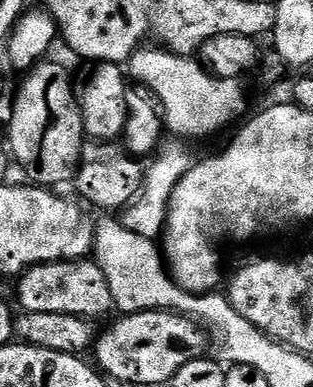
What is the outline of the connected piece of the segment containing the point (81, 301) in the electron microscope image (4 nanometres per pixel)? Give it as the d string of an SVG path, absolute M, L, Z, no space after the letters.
M90 258L80 261L57 260L56 262L48 262L47 264L37 264L31 268L27 268L21 276L17 277L16 284L18 284L18 300L22 303L22 306L20 306L22 312L35 312L36 314L72 314L73 316L83 316L91 322L98 322L101 316L106 316L109 312L113 313L115 311L112 290L108 290L108 278L104 278L104 270L100 270L100 266Z

